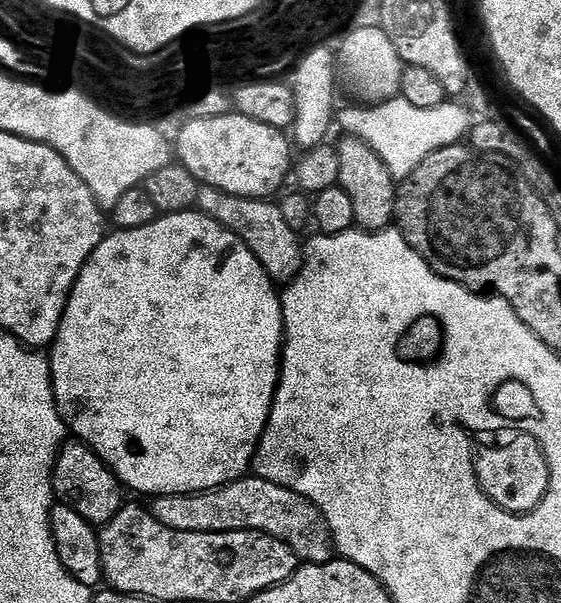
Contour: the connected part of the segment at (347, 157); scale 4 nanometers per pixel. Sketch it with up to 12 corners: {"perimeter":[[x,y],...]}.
{"perimeter":[[354,136],[336,145],[338,185],[356,227],[383,232],[397,214],[398,181]]}

